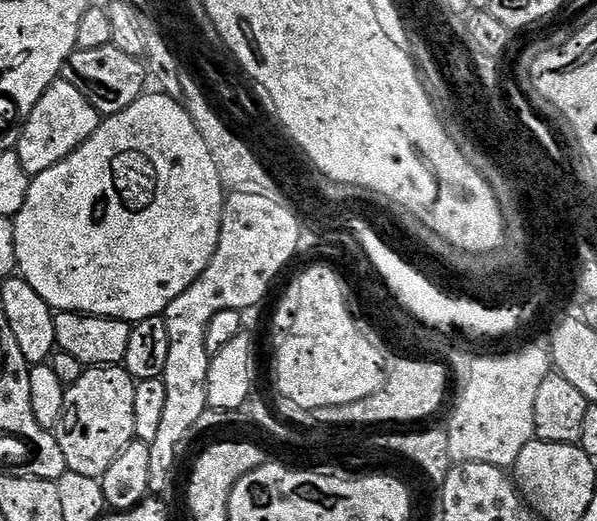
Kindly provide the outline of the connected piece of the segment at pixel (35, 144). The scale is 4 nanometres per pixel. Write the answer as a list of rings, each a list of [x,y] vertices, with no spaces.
[[[56,81],[39,97],[37,105],[22,120],[23,132],[17,135],[17,150],[25,173],[32,177],[53,169],[62,159],[68,159],[83,142],[99,128],[101,116],[81,93],[65,81]]]

